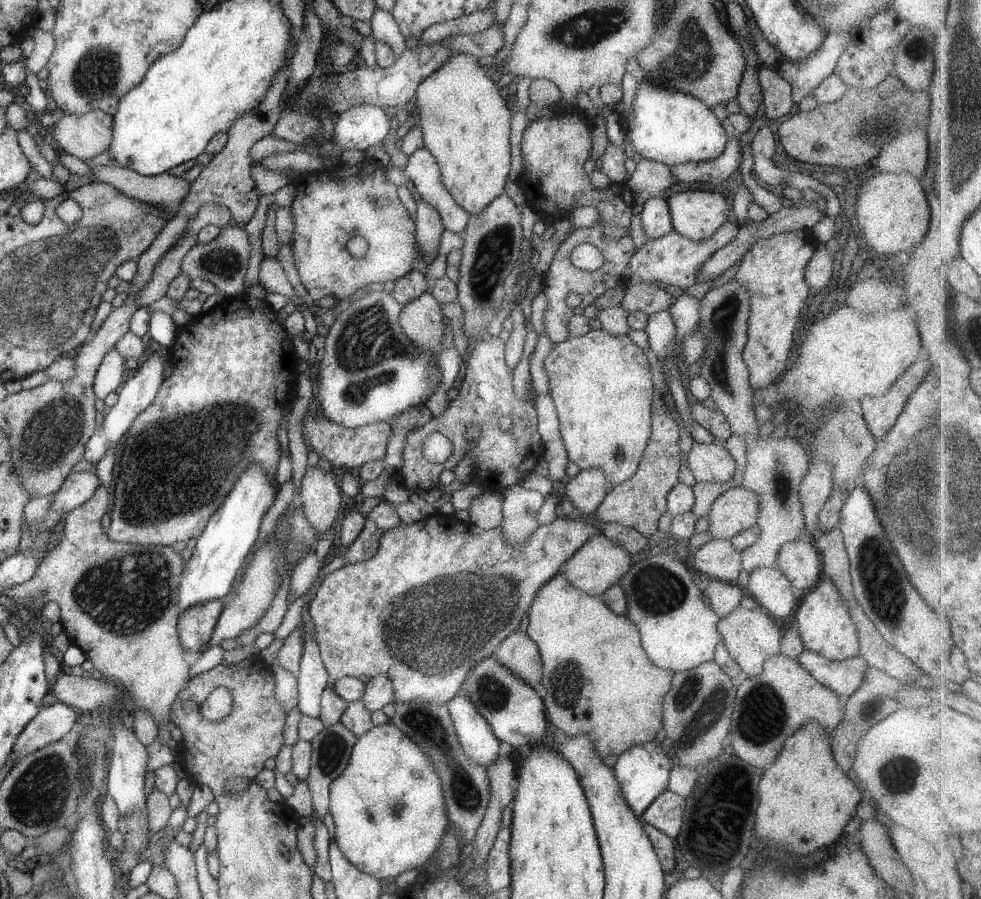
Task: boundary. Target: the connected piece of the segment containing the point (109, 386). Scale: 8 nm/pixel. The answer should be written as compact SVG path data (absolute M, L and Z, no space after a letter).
M111 347L101 359L97 367L92 392L97 399L103 399L109 392L113 392L126 379L123 370L126 368L125 359Z

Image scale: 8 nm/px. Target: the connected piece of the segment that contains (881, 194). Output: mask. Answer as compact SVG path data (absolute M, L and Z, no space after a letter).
M909 173L873 174L857 187L853 217L857 218L856 229L863 232L867 244L877 253L897 254L913 248L927 232L930 210L920 179Z

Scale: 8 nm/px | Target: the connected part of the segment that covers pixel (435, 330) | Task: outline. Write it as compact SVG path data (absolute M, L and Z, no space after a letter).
M429 290L402 305L398 321L407 338L414 342L420 352L431 351L435 361L446 321L440 304Z

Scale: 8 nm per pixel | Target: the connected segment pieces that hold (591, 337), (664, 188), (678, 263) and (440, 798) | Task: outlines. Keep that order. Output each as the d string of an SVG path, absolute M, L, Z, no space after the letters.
M603 329L590 330L584 335L554 343L545 357L543 368L568 460L575 462L580 470L591 467L601 469L611 484L616 485L628 479L636 471L652 423L652 398L655 391L643 349L631 343L627 335L610 335Z
M641 158L635 165L635 170L626 180L625 185L633 192L648 192L651 196L666 194L675 177L669 167L663 163Z
M725 221L710 237L700 241L692 241L679 233L671 230L663 236L646 239L641 248L636 249L632 254L627 268L629 268L629 278L627 283L657 283L669 284L669 286L679 286L681 290L695 284L696 276L703 263L722 246L735 238L738 225Z
M387 722L382 725L373 725L365 734L356 737L355 744L352 746L348 763L343 772L334 778L329 785L328 812L331 813L334 822L333 840L341 851L341 854L357 867L357 870L374 876L377 880L388 878L393 880L398 874L409 869L420 869L429 860L439 844L441 835L449 824L446 817L444 796L440 785L440 778L435 774L434 768L430 763L429 757L408 737L405 736L395 725Z

